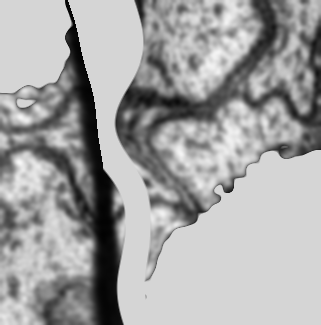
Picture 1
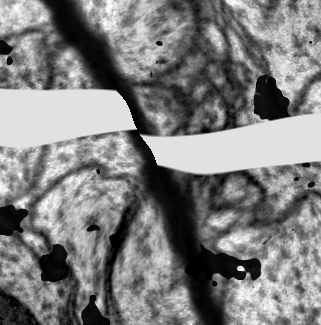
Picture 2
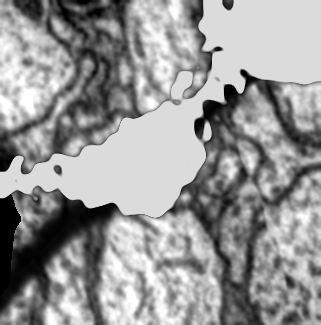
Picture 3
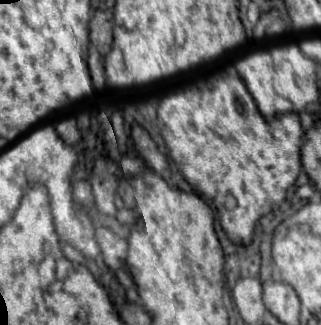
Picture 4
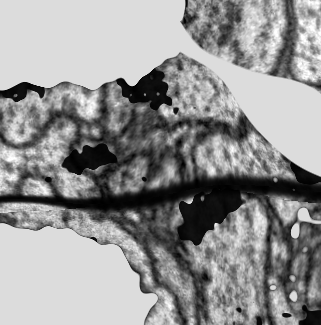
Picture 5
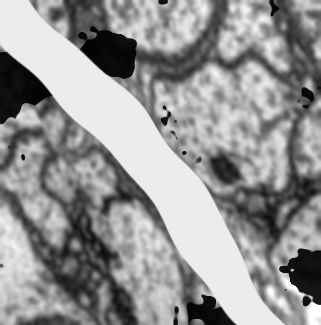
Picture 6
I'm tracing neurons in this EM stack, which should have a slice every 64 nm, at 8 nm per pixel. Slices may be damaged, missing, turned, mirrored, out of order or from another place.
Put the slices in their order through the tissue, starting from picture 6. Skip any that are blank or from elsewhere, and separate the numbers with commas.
6, 1, 3, 5, 2, 4

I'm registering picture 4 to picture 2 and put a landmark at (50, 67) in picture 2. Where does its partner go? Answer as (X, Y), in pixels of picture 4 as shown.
(300, 166)

